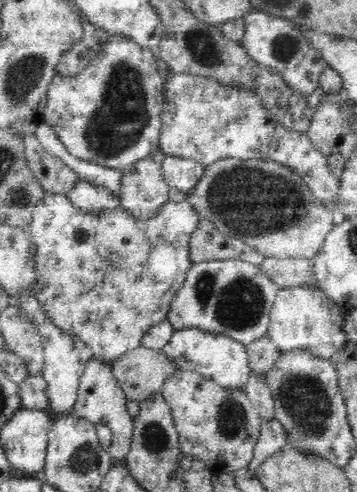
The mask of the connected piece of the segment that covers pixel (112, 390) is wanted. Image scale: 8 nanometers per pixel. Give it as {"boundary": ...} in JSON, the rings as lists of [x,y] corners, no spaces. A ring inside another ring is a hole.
{"boundary":[[[95,357],[86,365],[85,373],[81,376],[78,385],[78,398],[71,411],[79,416],[84,416],[95,424],[105,422],[111,427],[113,436],[113,451],[109,452],[112,466],[121,465],[131,452],[134,437],[134,420],[129,416],[126,408],[127,397],[121,387],[112,364],[106,364]]]}

